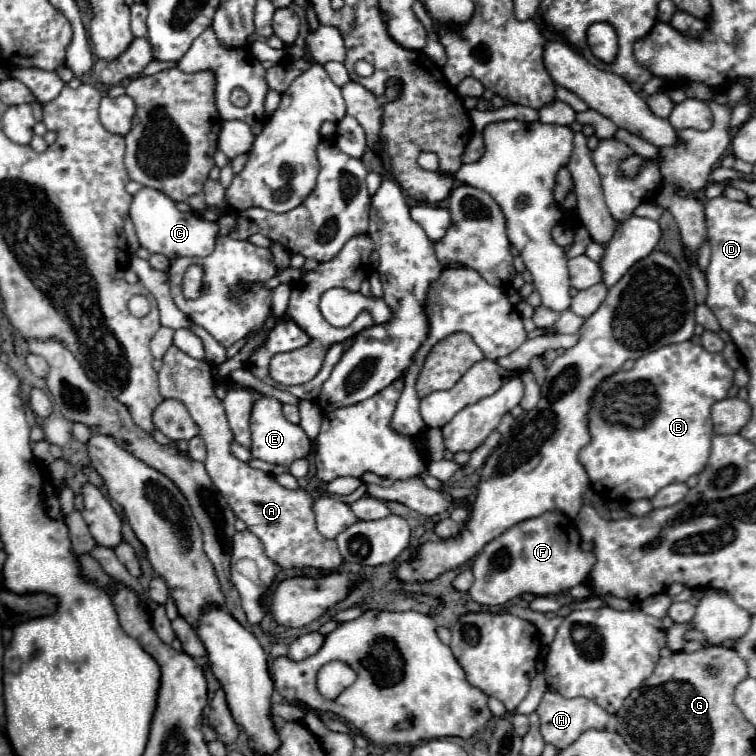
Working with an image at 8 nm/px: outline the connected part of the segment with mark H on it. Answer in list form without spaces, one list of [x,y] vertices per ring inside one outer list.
[[[545,691],[537,713],[541,717],[541,735],[547,743],[555,745],[557,749],[563,749],[567,745],[571,745],[585,729],[605,729],[607,721],[609,721],[609,713],[605,709],[601,709],[597,703],[593,703],[591,699],[585,697],[575,697],[575,699],[565,699],[561,693],[557,691]]]

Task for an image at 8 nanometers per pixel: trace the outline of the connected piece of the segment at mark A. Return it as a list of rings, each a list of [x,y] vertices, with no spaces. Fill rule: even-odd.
[[[171,345],[163,357],[163,365],[159,369],[159,389],[165,399],[179,399],[185,403],[189,415],[199,427],[199,435],[207,447],[205,469],[213,481],[213,485],[221,491],[227,505],[233,513],[245,521],[247,529],[257,535],[265,547],[265,555],[283,569],[323,569],[335,571],[343,563],[341,553],[337,551],[337,543],[325,539],[315,527],[313,513],[313,495],[305,489],[285,489],[281,487],[273,475],[253,469],[247,463],[239,461],[233,451],[233,431],[229,431],[229,421],[223,409],[223,401],[215,397],[215,377],[211,373],[211,365],[207,361],[197,361],[185,355],[181,349]]]

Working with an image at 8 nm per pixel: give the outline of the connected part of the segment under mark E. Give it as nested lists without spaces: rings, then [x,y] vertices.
[[[261,397],[253,405],[251,413],[251,453],[253,457],[267,461],[267,463],[277,463],[277,465],[291,465],[299,457],[307,457],[311,451],[311,441],[307,439],[305,431],[299,425],[289,423],[283,413],[281,413],[281,403],[273,397]]]

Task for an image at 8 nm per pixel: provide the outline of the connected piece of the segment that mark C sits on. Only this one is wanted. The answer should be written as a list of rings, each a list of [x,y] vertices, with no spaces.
[[[143,187],[133,195],[129,215],[135,225],[141,247],[145,247],[149,253],[163,253],[169,259],[205,257],[215,247],[215,235],[219,231],[217,221],[205,221],[195,213],[181,213],[175,201],[171,201],[165,193],[153,187]]]

